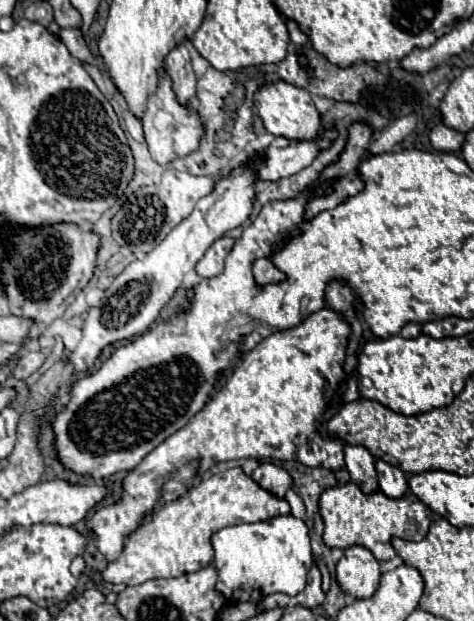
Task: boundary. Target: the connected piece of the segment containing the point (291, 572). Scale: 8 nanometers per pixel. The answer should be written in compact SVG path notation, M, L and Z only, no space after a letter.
M293 515L273 517L269 521L259 521L259 523L241 523L225 527L213 535L211 543L215 549L213 567L219 571L217 591L223 593L229 601L261 601L261 597L277 591L287 595L297 595L299 591L303 591L307 581L307 571L313 565L309 529L303 519L297 519Z

